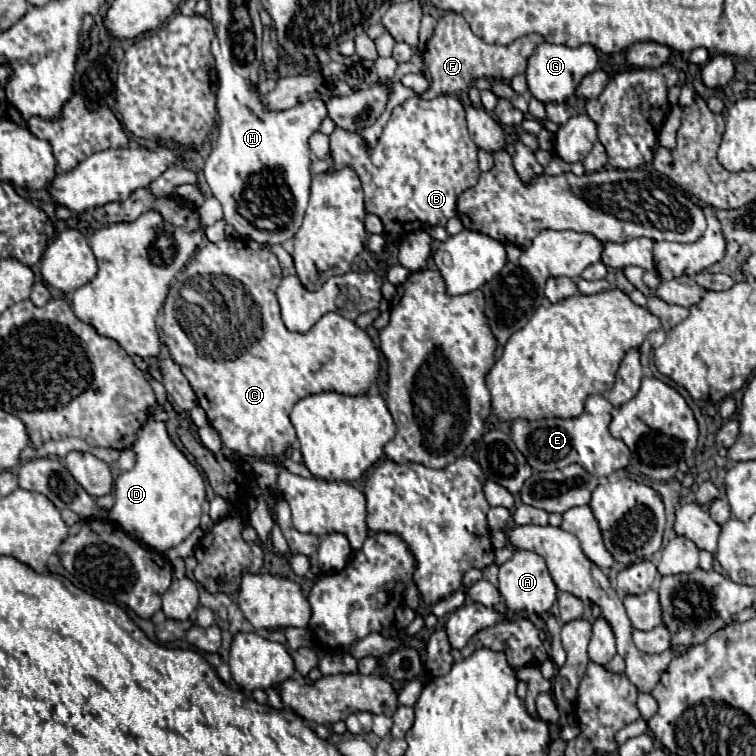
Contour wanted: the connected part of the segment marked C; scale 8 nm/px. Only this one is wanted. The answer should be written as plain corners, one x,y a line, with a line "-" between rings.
249,238
207,242
181,270
181,278
177,288
171,286
165,300
163,342
197,394
197,402
207,412
209,424
219,432
221,442
237,456
275,458
285,454
297,438
289,414
301,398
321,392
361,396
377,382
381,372
379,350
373,338
353,320
329,312
307,334
289,332
285,328
275,296
283,272
277,256
267,246

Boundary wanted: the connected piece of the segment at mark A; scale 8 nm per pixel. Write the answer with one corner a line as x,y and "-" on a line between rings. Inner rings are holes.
515,550
513,558
505,564
501,564
501,568
499,568
499,592
505,600
505,604
515,612
543,614
543,612
549,612
557,600
557,586
547,570
545,558
541,558
535,552
527,552
527,550

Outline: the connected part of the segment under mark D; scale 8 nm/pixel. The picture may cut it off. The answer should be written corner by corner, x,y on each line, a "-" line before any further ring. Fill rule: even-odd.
145,422
135,434
131,450
135,452
137,462
133,470
121,472
115,480
115,506
109,510
109,518
135,542
163,552
183,542
199,528
205,482
199,470
171,442
163,422

